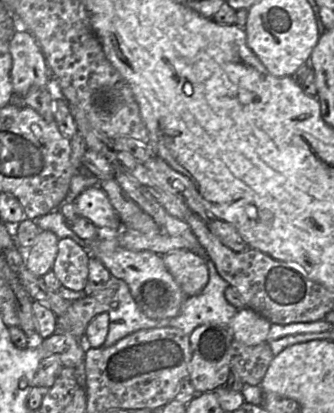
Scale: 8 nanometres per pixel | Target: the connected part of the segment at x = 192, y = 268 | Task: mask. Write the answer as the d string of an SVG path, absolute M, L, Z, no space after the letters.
M178 249L163 255L164 264L187 297L199 294L208 281L207 259L196 252Z

